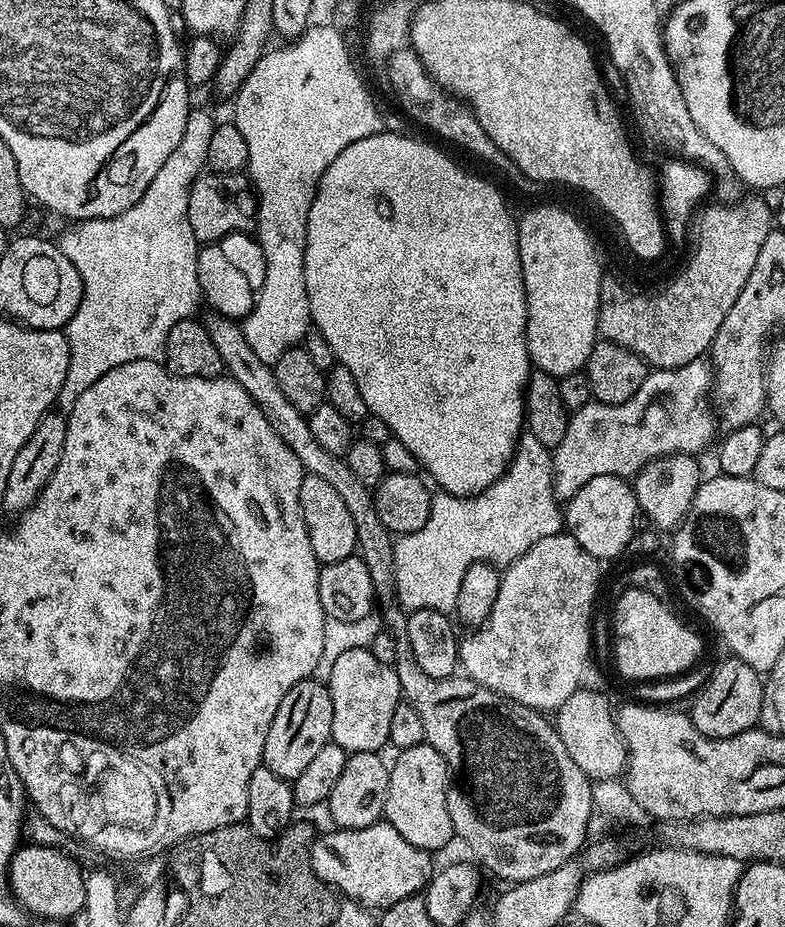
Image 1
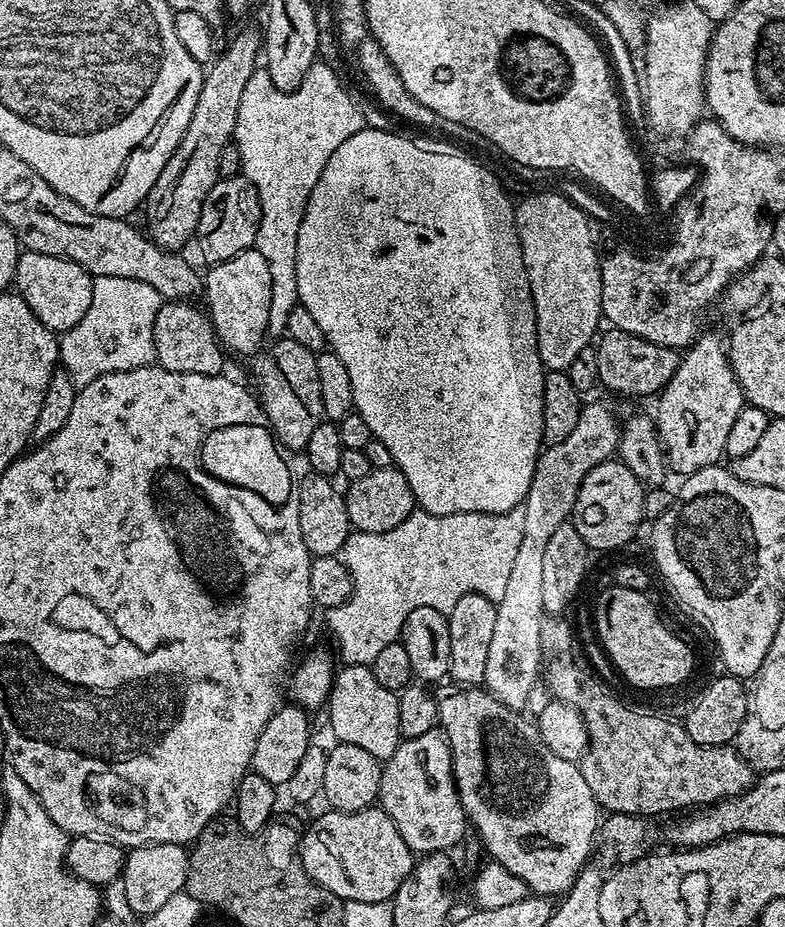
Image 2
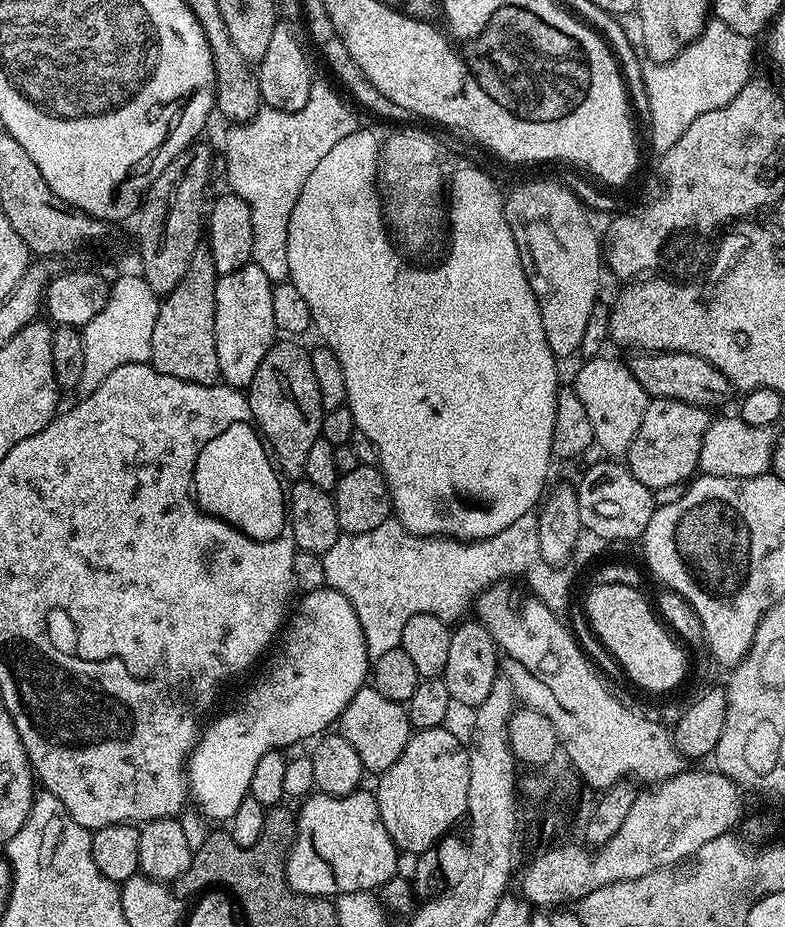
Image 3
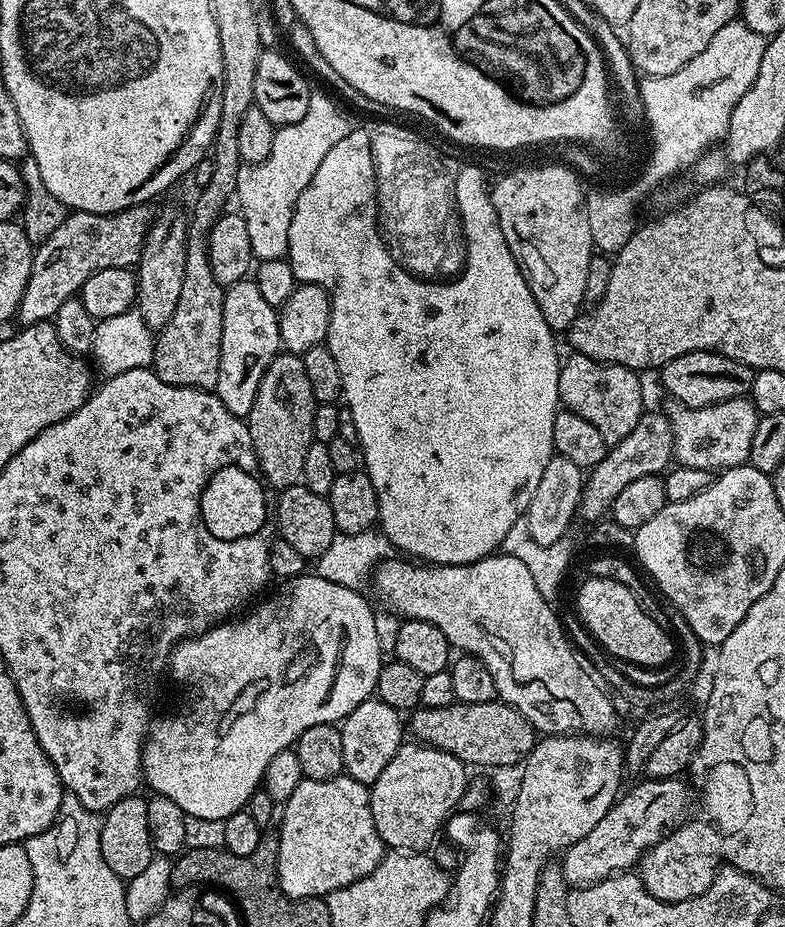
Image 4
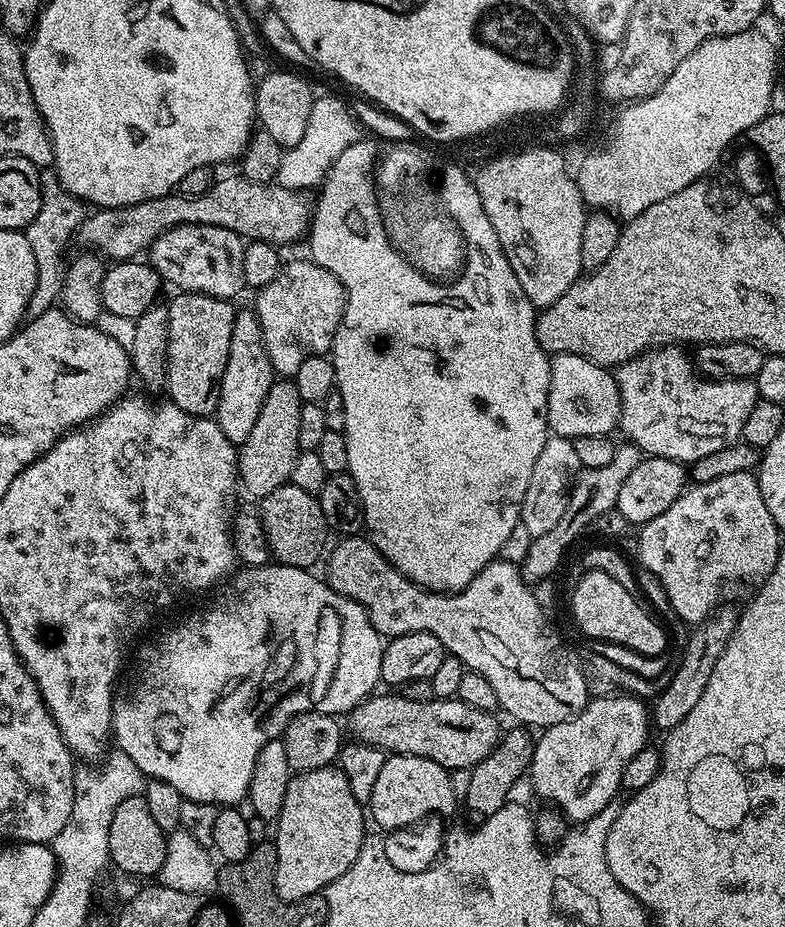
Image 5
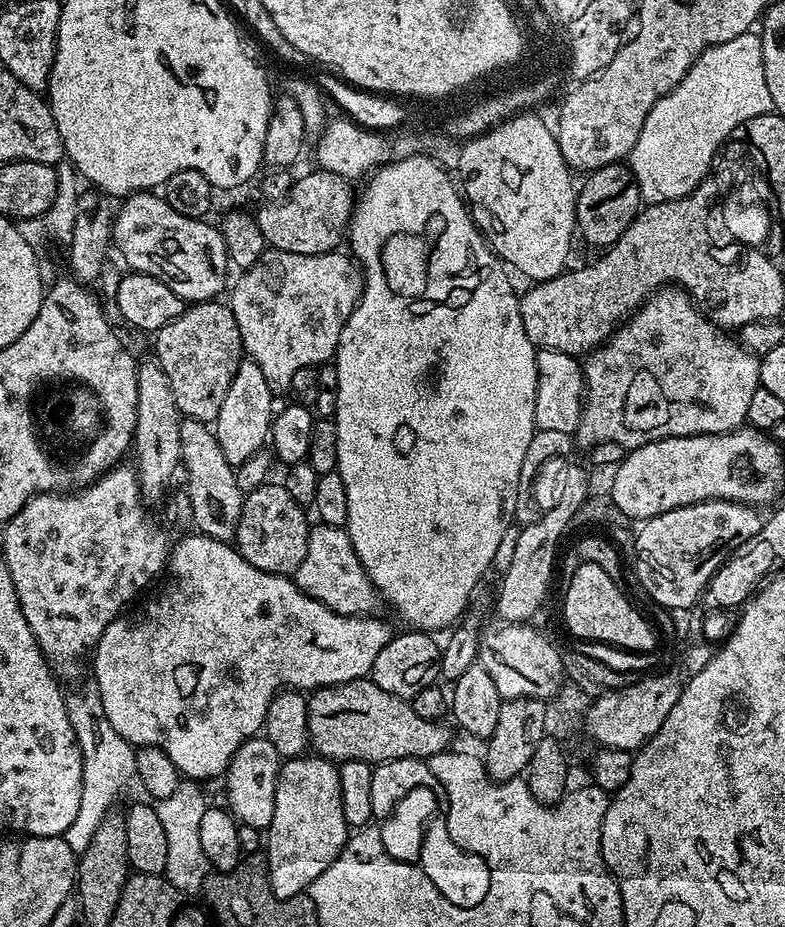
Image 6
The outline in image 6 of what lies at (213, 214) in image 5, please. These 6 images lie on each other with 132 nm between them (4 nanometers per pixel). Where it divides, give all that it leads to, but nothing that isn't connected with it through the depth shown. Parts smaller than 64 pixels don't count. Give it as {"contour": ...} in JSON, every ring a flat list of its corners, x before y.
{"contour":[[315,171,305,176,297,175,284,199,261,203,261,208,255,209,258,230,262,230,268,248,313,256,335,252,341,247,348,221,352,219,354,192,348,189,349,181,345,177,333,172]]}

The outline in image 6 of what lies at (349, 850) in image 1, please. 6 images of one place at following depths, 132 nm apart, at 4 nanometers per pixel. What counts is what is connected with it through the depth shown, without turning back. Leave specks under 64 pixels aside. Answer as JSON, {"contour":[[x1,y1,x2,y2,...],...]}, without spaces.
{"contour":[[315,754,285,759,274,790,274,818,266,829,268,881,272,893,279,900,307,893,314,878,338,858,349,835,346,814,342,814,339,767]]}

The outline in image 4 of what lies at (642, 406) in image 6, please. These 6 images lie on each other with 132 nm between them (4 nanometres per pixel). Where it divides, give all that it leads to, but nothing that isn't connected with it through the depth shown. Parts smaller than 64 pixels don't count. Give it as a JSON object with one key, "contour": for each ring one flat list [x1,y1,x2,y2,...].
{"contour":[[739,396,701,408,685,408,678,403,673,403,671,407,667,409,666,415,672,423,672,454,677,465,723,470,748,463,754,426,758,426,760,421,751,399]]}

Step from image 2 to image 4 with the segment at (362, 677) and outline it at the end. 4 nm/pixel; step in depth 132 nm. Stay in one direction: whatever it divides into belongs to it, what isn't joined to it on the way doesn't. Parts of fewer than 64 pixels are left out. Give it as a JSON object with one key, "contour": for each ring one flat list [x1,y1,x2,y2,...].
{"contour":[[369,698,363,700,345,720,339,721,338,727,342,734,342,762,347,776,369,786,376,781,378,774,386,770,390,758,394,758,401,744,405,743,406,724,400,720,403,720,401,713,395,708,386,706,386,702,378,698]]}

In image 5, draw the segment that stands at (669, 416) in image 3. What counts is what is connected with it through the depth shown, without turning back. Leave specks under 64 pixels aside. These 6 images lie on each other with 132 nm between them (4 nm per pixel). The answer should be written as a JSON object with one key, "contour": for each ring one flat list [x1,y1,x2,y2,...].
{"contour":[[620,442,616,444,614,462,606,466,594,466,593,468,581,468,576,474,572,485,572,491,568,494,566,514,562,514,558,526,554,526,546,534,533,536,532,544,526,550,522,558,522,575,529,582,539,582,551,577,552,571,564,560,568,547,580,536,584,527,595,525,596,520,607,511,615,509,618,502,618,493,622,490,622,482,630,476,634,466,638,466,642,459,642,453,637,444]]}

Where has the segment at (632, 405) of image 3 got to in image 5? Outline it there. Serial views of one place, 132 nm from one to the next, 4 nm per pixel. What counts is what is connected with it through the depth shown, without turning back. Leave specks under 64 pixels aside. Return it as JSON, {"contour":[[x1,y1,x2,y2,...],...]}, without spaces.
{"contour":[[555,353,550,359,548,391,548,431,554,436,607,436,617,431,620,422,620,391,615,375,578,354]]}

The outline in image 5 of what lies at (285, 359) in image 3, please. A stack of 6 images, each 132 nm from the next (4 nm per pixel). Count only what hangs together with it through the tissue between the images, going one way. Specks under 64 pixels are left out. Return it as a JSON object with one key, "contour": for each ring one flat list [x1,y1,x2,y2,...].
{"contour":[[273,379,270,390,266,390,266,398,262,401,262,410,258,410,258,422,254,422,246,442,239,445,236,458,236,470,239,483,255,498,263,498,274,494,278,486,290,481,290,470,294,470,294,462,298,462,300,443,298,442,298,414,301,398,295,379]]}

